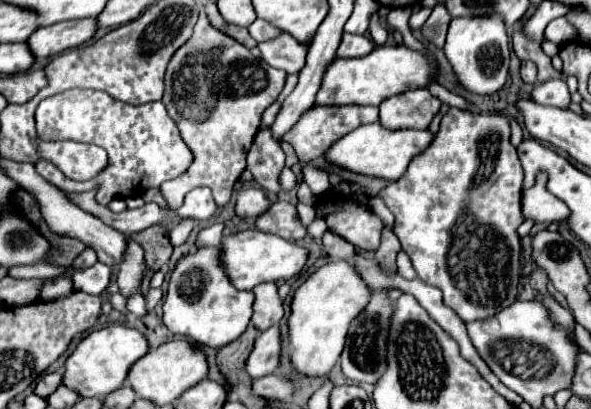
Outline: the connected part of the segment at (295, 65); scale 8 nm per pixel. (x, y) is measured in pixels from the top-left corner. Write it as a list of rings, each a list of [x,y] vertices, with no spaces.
[[[280,31],[270,41],[258,43],[258,49],[262,51],[262,59],[286,73],[300,73],[306,65],[306,55],[308,55],[308,45],[298,41],[286,31]]]

